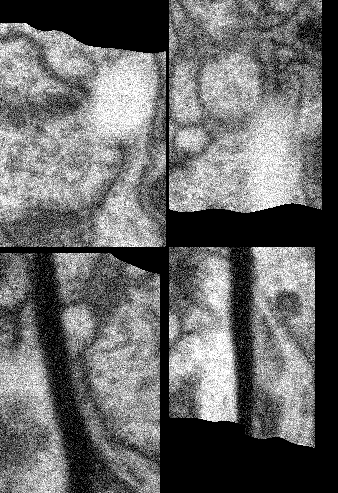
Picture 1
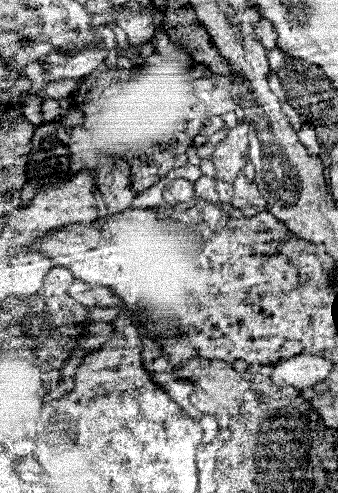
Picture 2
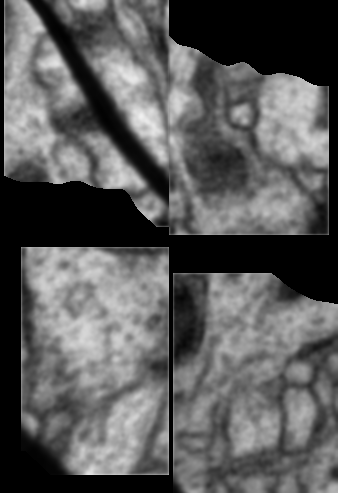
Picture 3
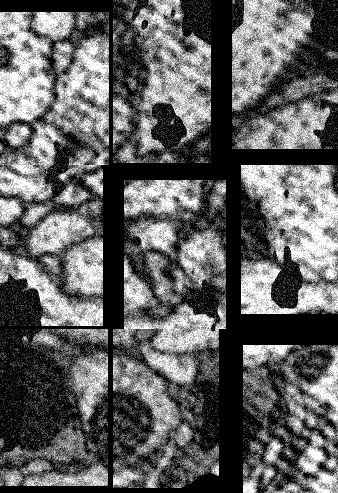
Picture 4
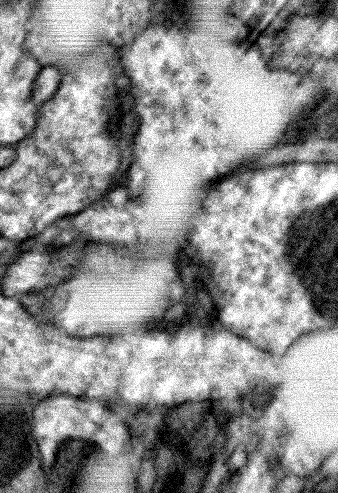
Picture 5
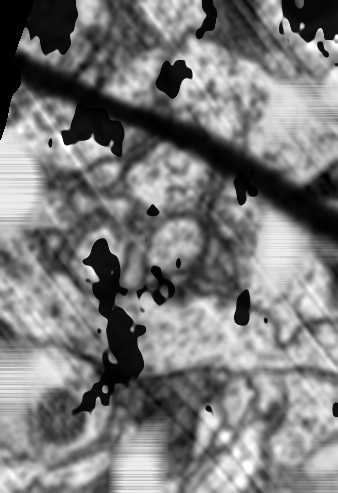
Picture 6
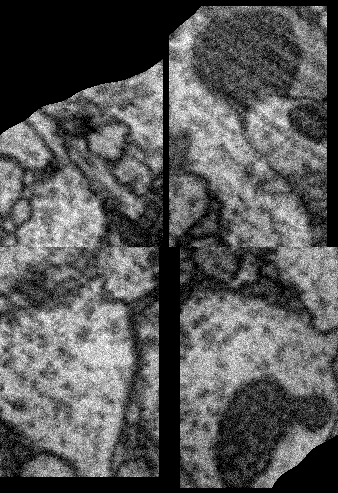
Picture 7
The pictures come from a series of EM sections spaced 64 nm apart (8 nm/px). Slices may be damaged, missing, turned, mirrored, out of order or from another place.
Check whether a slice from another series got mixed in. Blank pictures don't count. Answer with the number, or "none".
2

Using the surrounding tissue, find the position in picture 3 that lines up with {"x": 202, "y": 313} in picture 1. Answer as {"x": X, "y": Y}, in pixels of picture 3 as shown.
{"x": 307, "y": 187}

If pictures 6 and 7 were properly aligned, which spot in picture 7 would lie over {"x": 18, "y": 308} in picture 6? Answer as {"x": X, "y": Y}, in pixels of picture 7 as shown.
{"x": 206, "y": 108}

